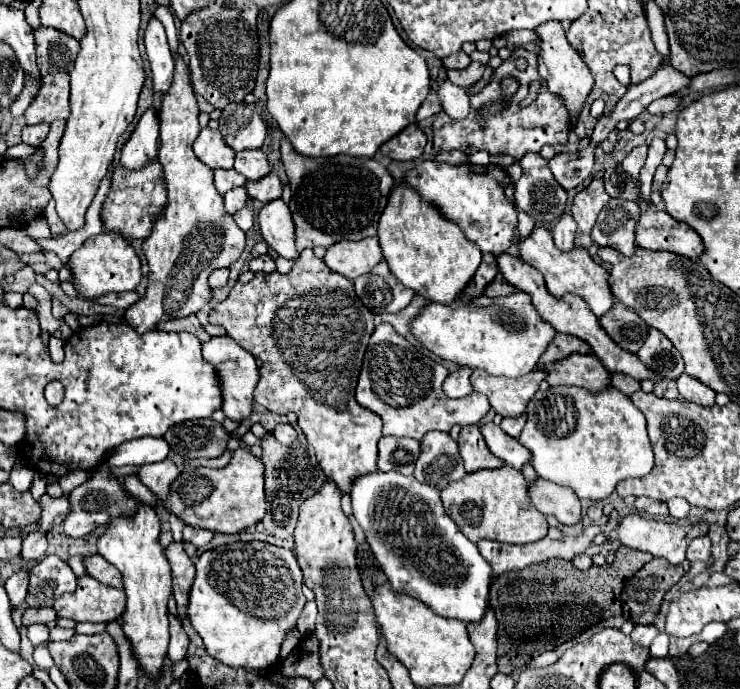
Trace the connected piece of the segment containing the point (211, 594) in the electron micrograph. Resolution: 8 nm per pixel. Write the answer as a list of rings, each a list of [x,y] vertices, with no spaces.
[[[248,541],[210,549],[196,559],[196,579],[190,591],[188,617],[202,637],[208,655],[230,667],[258,671],[268,669],[278,661],[280,645],[286,635],[296,629],[304,603],[306,597],[302,593],[302,571],[294,553],[270,543]]]

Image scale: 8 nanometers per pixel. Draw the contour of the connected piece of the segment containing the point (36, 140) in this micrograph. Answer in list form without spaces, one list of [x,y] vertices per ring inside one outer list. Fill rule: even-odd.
[[[40,123],[40,125],[26,125],[26,127],[22,129],[22,141],[28,143],[28,145],[32,145],[32,147],[38,147],[38,145],[46,139],[48,129],[50,129],[48,123]]]

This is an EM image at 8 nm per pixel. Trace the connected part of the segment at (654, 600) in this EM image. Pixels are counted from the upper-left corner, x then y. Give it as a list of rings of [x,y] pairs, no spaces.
[[[652,559],[646,563],[624,587],[622,609],[624,617],[632,623],[652,625],[664,593],[680,581],[680,577],[690,569],[690,561],[672,565],[666,559]]]

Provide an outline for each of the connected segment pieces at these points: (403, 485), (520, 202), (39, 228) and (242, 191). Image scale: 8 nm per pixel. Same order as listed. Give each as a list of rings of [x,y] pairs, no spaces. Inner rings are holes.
[[[374,471],[352,481],[350,499],[354,517],[362,525],[374,557],[378,559],[382,571],[386,573],[388,581],[396,591],[404,591],[424,601],[428,607],[432,607],[444,617],[454,617],[460,621],[482,619],[488,607],[488,587],[492,583],[492,569],[488,561],[482,559],[478,547],[446,515],[444,505],[440,501],[440,493],[434,487],[420,483],[416,477],[400,475],[398,471]]]
[[[528,153],[520,161],[524,173],[516,183],[516,207],[536,223],[550,223],[564,215],[566,191],[556,183],[548,161],[540,153]]]
[[[36,217],[26,225],[26,231],[34,237],[34,239],[50,239],[52,233],[48,229],[48,223],[44,217]]]
[[[242,185],[242,187],[236,187],[236,189],[228,191],[228,193],[224,195],[226,211],[228,211],[230,215],[234,215],[236,211],[240,211],[240,209],[244,207],[244,203],[246,203],[246,195],[248,195],[248,191],[246,191],[246,185]]]

